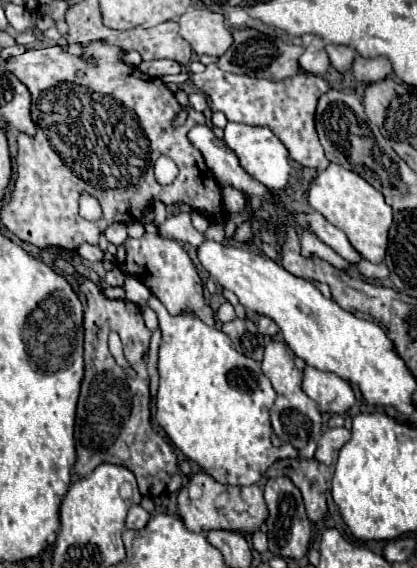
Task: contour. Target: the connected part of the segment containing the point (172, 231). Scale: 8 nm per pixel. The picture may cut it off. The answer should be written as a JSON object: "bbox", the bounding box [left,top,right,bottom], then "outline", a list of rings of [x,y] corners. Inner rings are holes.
{"bbox":[160,212,204,246],"outline":[[[180,212],[172,218],[168,218],[162,226],[160,226],[160,236],[166,236],[166,238],[174,238],[174,240],[180,240],[180,242],[188,242],[192,246],[200,246],[204,242],[204,234],[196,232],[194,226],[190,224],[190,214],[188,212]]]}

